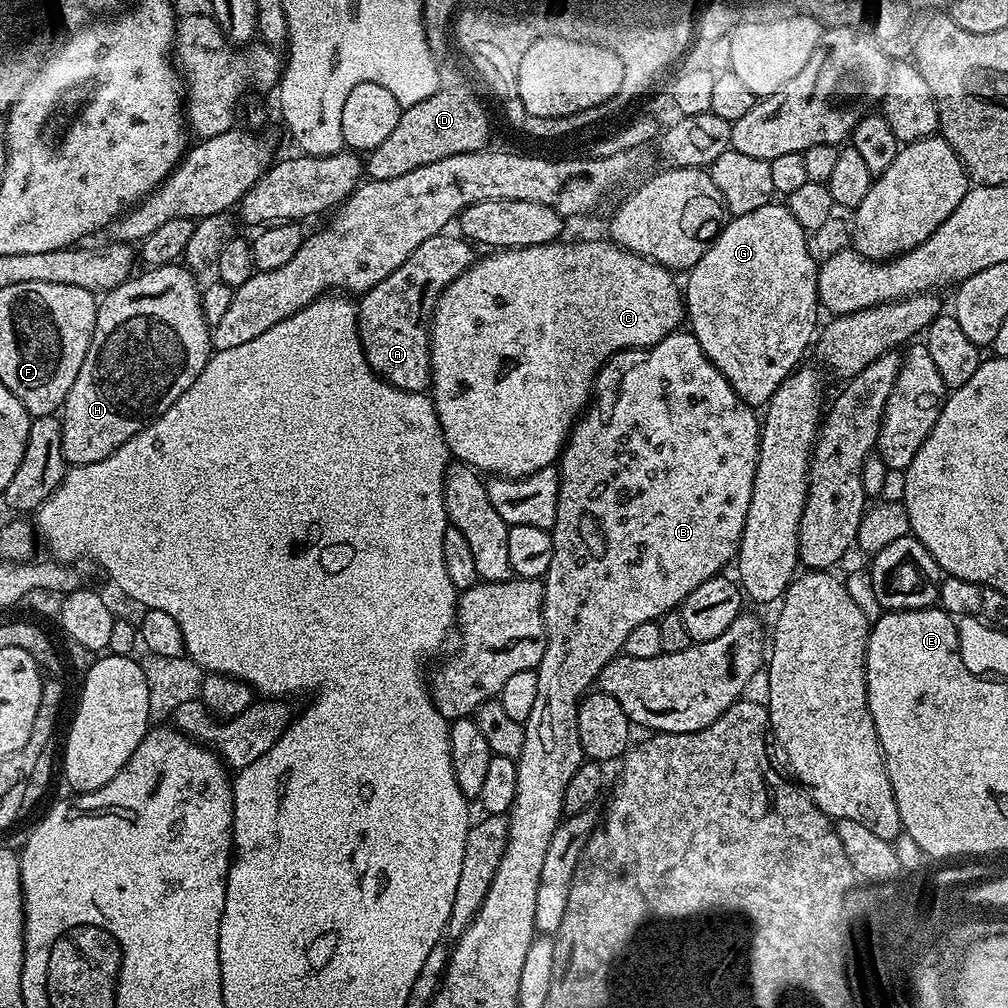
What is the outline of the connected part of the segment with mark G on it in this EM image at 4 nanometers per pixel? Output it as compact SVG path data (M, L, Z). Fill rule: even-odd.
M773 202L766 206L758 206L758 210L750 210L750 214L732 216L721 228L715 240L709 244L706 254L702 254L702 258L698 258L698 262L693 268L687 269L688 285L685 283L682 288L687 327L692 335L695 336L696 341L702 346L706 358L710 358L713 366L724 375L726 382L730 382L732 389L747 404L753 406L767 405L768 399L774 394L774 390L778 390L778 386L782 386L784 379L801 367L803 360L800 359L803 358L804 351L807 348L809 351L810 345L817 335L816 312L818 313L818 305L820 303L818 298L818 274L820 269L818 260L812 257L812 248L808 245L808 240L810 240L809 233L805 232L804 227L798 222L798 218L794 218L794 214L790 214L787 203L780 202L779 204L779 202Z

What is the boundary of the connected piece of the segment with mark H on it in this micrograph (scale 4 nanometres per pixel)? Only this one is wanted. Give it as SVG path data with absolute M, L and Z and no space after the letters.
M183 263L163 264L157 268L144 270L141 276L139 274L133 275L122 281L117 288L110 288L103 293L96 310L94 334L90 338L90 346L86 350L82 370L78 370L78 378L74 378L74 386L70 386L70 394L64 400L62 409L60 437L62 438L62 454L65 465L75 466L102 462L107 456L114 454L114 450L118 450L118 446L122 446L131 436L136 435L141 426L149 423L153 418L161 416L170 406L174 406L174 402L178 402L178 398L182 398L182 394L186 394L186 390L190 390L190 386L196 381L198 374L202 374L202 370L211 361L214 349L210 325L202 314L202 302L200 301L202 288L199 283L196 285L196 280L191 275L195 276Z

